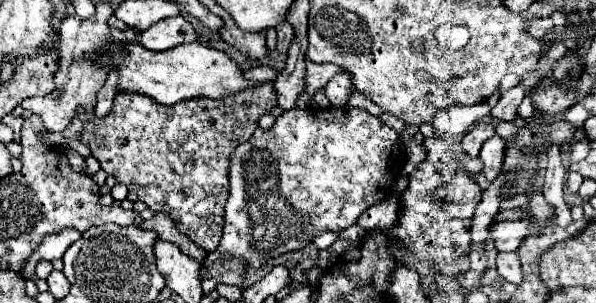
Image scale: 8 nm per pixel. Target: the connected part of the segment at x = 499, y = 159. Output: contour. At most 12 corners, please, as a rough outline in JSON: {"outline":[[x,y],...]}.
{"outline":[[493,135],[481,149],[483,175],[493,181],[503,165],[505,141]]}

